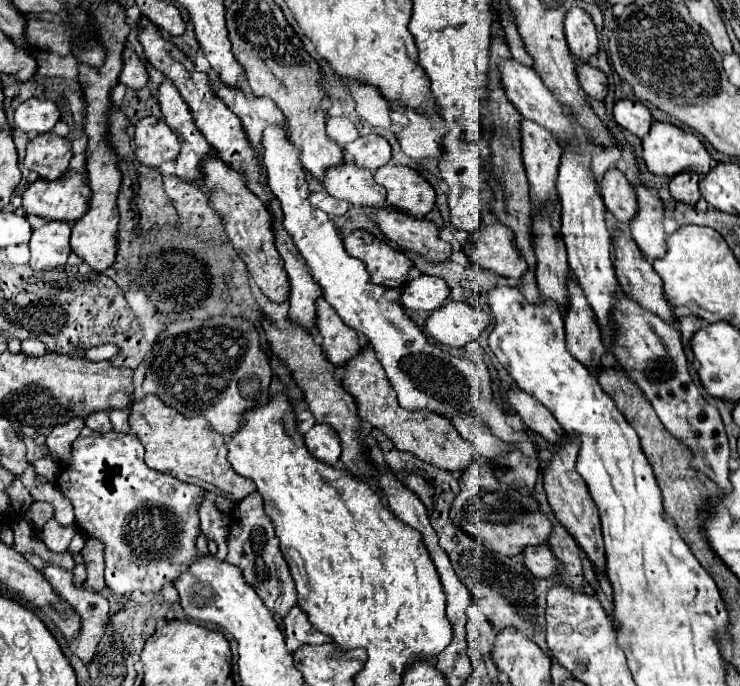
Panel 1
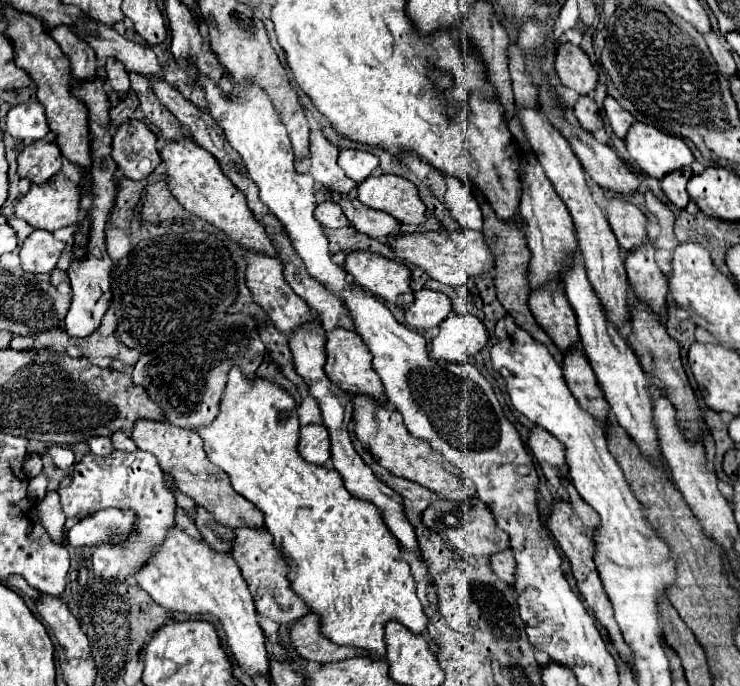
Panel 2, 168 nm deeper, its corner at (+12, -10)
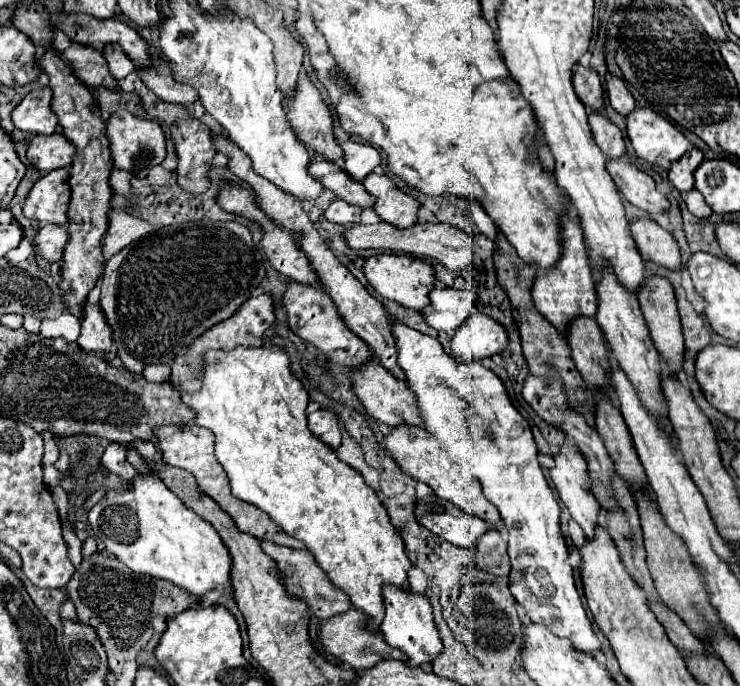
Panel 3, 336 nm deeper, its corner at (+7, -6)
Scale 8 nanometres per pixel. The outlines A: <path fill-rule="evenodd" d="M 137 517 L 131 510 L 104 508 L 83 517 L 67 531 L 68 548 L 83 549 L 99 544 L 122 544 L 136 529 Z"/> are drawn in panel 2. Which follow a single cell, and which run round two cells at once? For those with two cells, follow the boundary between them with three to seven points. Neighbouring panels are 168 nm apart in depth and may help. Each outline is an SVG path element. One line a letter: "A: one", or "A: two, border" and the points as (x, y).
A: one

